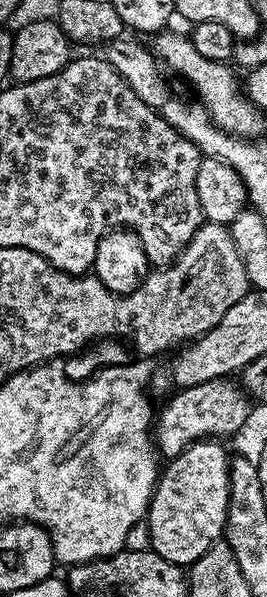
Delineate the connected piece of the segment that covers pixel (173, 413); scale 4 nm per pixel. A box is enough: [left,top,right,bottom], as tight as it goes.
[154,377,250,460]

